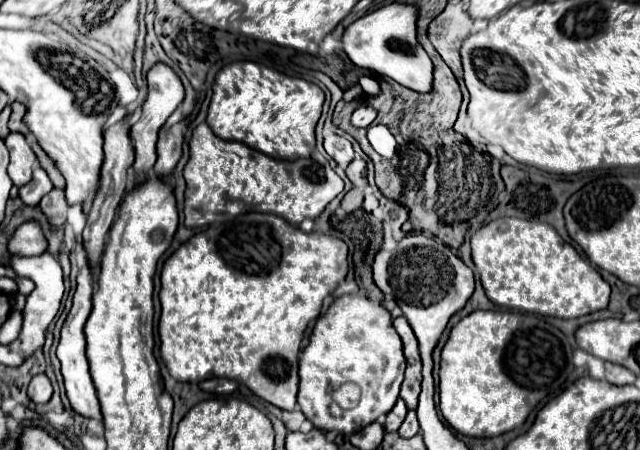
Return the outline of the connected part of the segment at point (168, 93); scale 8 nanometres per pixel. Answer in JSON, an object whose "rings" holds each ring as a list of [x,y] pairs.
{"rings":[[[158,61],[148,71],[148,97],[146,97],[146,101],[142,105],[142,115],[130,129],[130,135],[132,135],[132,141],[134,141],[134,149],[136,149],[136,161],[134,161],[134,177],[136,179],[138,177],[144,179],[148,175],[148,171],[154,167],[154,163],[156,163],[158,129],[176,111],[176,107],[182,103],[182,99],[184,99],[184,85],[182,85],[180,77],[176,75],[176,71],[170,65]]]}

